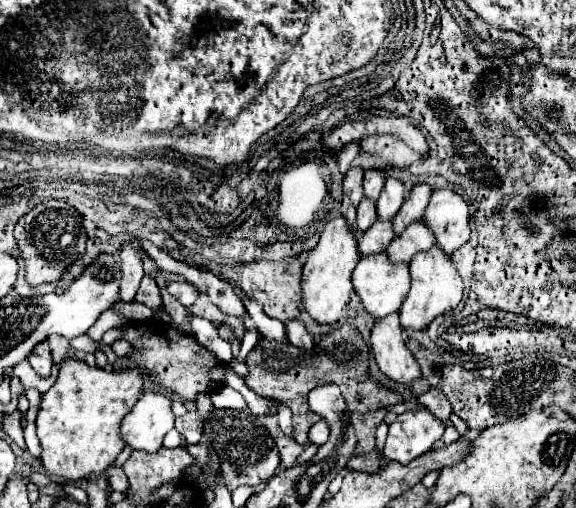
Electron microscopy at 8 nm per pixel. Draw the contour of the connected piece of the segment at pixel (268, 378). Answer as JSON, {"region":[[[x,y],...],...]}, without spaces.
{"region":[[[351,324],[337,326],[331,334],[319,340],[317,348],[305,352],[289,342],[267,342],[265,338],[257,344],[245,358],[247,374],[243,376],[245,384],[263,396],[273,396],[275,400],[283,402],[293,412],[293,436],[299,444],[307,442],[309,428],[321,420],[319,414],[313,414],[307,404],[307,394],[311,388],[321,386],[325,382],[337,384],[345,398],[345,412],[365,414],[365,410],[379,410],[391,404],[399,404],[403,398],[401,394],[381,386],[373,378],[369,378],[369,348],[359,330]]]}

